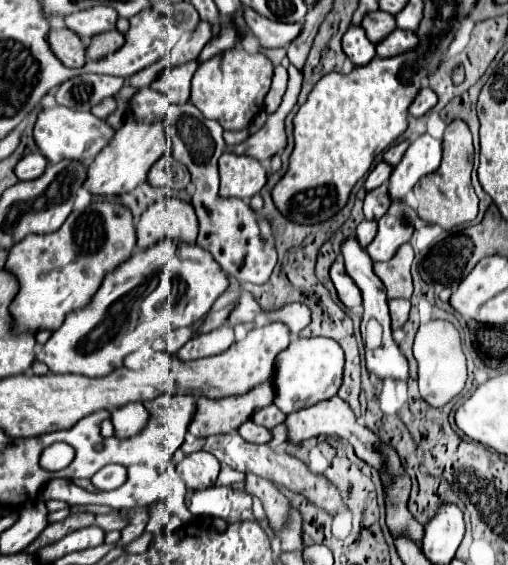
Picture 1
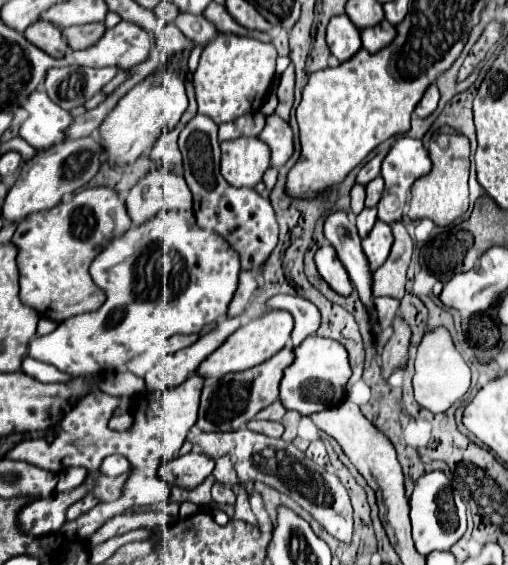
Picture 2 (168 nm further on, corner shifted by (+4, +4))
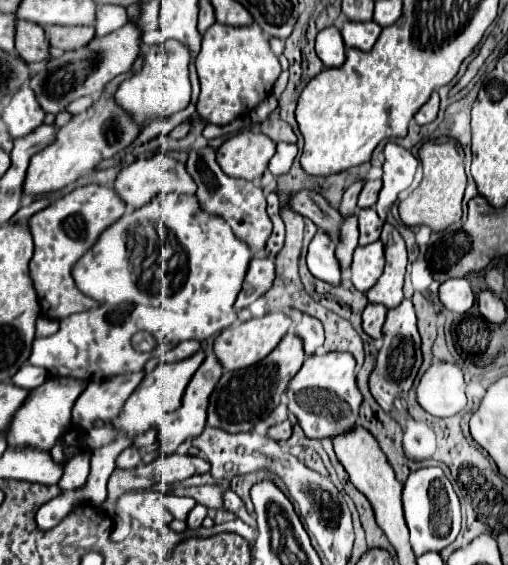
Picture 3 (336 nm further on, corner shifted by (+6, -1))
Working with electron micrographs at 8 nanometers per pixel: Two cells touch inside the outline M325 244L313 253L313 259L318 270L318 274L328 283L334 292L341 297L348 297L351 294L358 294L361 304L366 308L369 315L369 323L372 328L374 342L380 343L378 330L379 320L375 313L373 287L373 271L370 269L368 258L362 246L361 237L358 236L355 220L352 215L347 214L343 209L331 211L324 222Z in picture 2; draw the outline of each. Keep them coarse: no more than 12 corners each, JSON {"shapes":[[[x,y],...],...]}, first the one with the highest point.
{"shapes":[[[331,211],[324,236],[348,272],[355,294],[369,315],[374,342],[380,343],[373,271],[355,220]],[[326,241],[313,259],[318,274],[341,297],[355,289]]]}

